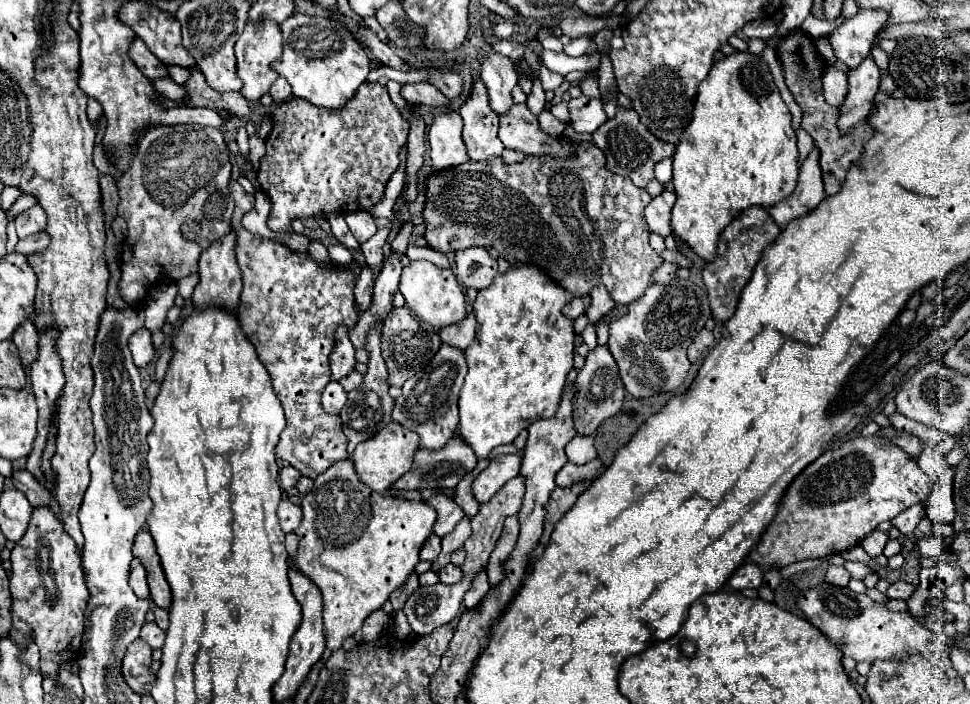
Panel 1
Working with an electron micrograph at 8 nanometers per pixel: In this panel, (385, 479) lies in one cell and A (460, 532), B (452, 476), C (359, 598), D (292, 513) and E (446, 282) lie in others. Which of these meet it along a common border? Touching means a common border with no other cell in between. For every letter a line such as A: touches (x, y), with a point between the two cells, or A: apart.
A: apart
B: touches (407, 471)
C: touches (363, 481)
D: apart
E: apart

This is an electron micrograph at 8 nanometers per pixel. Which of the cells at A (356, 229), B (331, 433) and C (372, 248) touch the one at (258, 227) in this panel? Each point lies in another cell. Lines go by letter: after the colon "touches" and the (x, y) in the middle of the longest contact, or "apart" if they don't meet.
A: apart
B: touches (248, 229)
C: apart

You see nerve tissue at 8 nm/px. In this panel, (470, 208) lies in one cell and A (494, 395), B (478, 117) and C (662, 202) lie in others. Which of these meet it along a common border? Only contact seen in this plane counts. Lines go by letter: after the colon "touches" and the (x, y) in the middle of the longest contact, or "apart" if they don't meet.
A: touches (547, 274)
B: touches (483, 161)
C: touches (644, 216)

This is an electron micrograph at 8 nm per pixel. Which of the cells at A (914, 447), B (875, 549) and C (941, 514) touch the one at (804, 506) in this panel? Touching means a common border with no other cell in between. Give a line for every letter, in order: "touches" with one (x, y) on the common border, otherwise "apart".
A: touches (898, 445)
B: touches (867, 535)
C: touches (930, 491)

